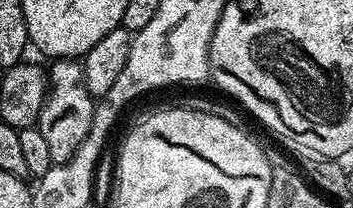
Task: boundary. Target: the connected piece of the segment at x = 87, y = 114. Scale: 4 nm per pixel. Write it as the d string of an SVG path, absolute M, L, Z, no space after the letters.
M59 57L52 63L55 64L49 67L47 100L39 110L37 126L40 133L49 141L49 157L52 164L56 164L71 159L73 153L77 153L81 141L85 141L95 116L96 100L83 83L82 62L71 57Z

